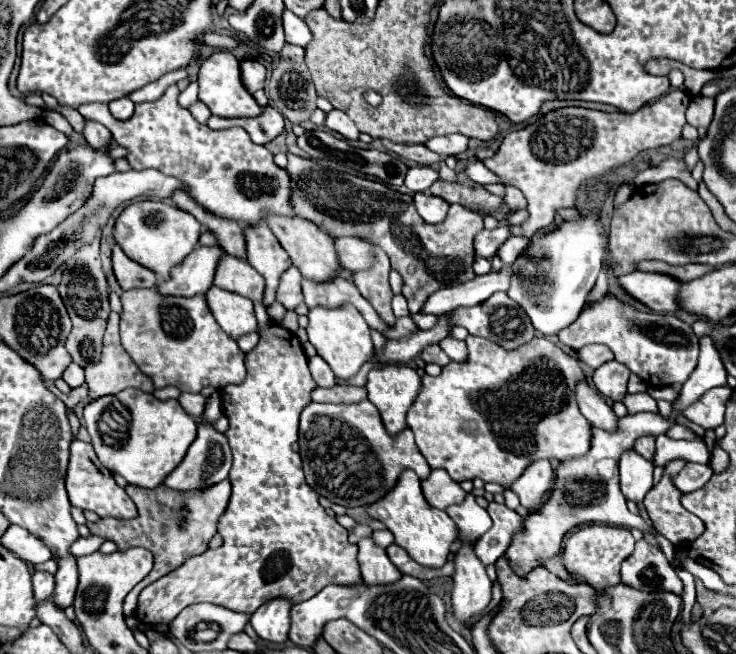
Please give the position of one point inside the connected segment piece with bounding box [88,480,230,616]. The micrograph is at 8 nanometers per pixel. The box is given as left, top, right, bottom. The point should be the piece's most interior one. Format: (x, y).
(173, 525)

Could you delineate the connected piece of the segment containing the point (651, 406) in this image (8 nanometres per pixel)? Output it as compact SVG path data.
M648 392L640 394L628 394L624 398L624 404L628 408L628 414L638 414L638 412L658 412L656 400Z

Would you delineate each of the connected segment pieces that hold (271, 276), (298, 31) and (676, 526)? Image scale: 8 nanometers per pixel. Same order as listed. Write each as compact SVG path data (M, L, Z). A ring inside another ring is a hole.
M266 222L246 228L246 248L248 248L248 262L264 276L266 280L266 298L264 306L274 302L278 280L282 272L286 272L292 262L286 256L286 250L278 244L278 238L266 228Z
M284 10L282 22L284 22L284 32L286 32L286 42L302 46L302 48L306 48L306 44L310 44L312 32L310 32L310 28L306 26L304 20L300 20L290 10Z
M672 460L670 464L666 464L666 468L664 468L664 476L662 476L662 480L646 494L646 498L644 498L644 508L646 508L646 512L648 512L648 516L650 516L650 520L652 520L652 524L654 524L654 528L664 536L664 538L668 538L672 544L682 544L682 546L688 546L688 544L692 544L702 532L704 532L704 524L702 524L702 520L698 518L698 516L694 516L692 512L688 512L686 508L682 508L682 504L680 504L680 498L682 498L682 492L674 486L674 482L672 482L672 478L676 478L678 476L678 472L684 468L684 460Z

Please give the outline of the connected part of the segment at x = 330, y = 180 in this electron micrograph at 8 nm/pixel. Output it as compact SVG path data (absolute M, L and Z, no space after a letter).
M288 154L286 170L292 178L290 200L296 216L314 222L334 238L358 236L378 244L388 254L392 268L404 278L402 294L406 296L412 314L420 312L432 292L468 282L476 276L472 270L476 258L474 238L482 230L482 218L462 204L450 204L444 222L426 224L418 216L410 194L400 194L382 182L324 168L318 162L294 154Z

